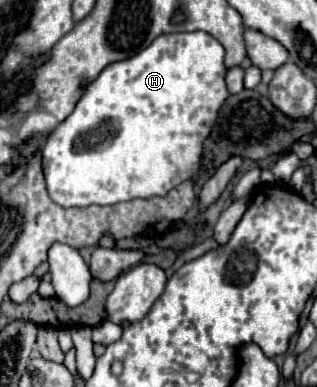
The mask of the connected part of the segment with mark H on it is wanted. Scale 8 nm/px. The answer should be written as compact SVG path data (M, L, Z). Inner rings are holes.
M203 30L191 32L191 34L161 34L159 38L155 38L155 42L151 42L151 46L147 46L147 50L141 50L139 54L133 54L131 58L127 58L127 62L111 62L111 66L107 66L107 70L103 70L103 74L99 74L99 78L95 78L95 82L91 82L81 100L75 104L75 110L53 130L53 134L47 138L47 142L41 148L43 154L43 174L45 174L45 182L47 182L47 190L49 196L53 198L53 202L57 202L59 206L65 208L85 208L85 206L109 206L109 204L117 204L117 202L127 202L127 200L135 200L135 198L153 198L153 196L167 196L175 186L179 186L185 180L193 180L195 178L195 170L199 170L199 154L203 154L203 138L207 138L207 134L211 134L211 130L215 128L219 110L223 106L223 102L229 98L229 90L225 84L225 74L227 74L227 66L223 62L225 58L225 50L223 46L219 46L219 42L215 42L215 38ZM103 120L109 120L113 136L93 148L85 148L81 150L77 144L79 136L85 132L91 132L95 128L99 128L103 124Z

